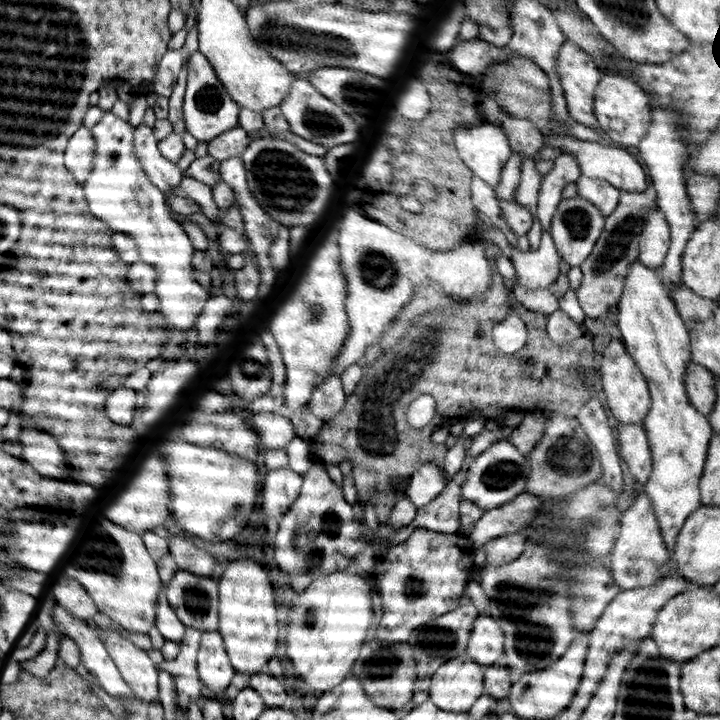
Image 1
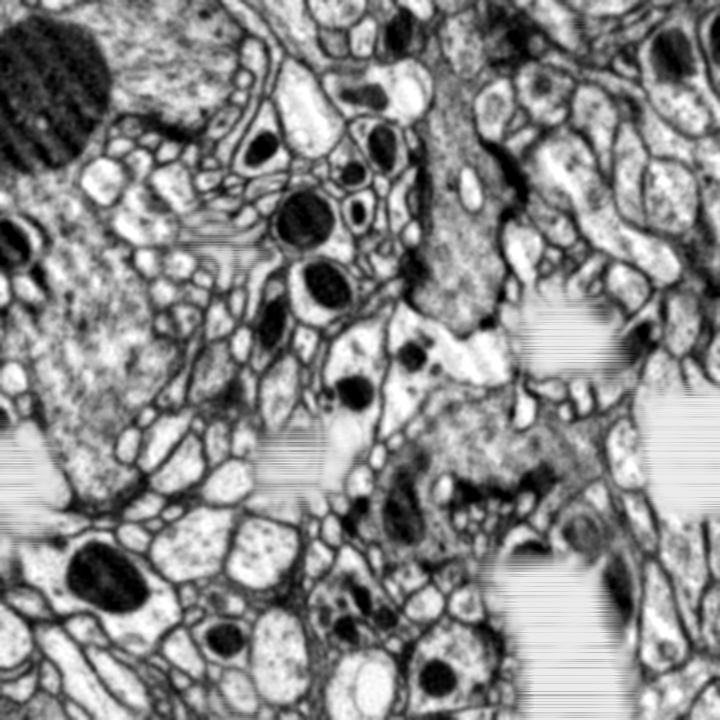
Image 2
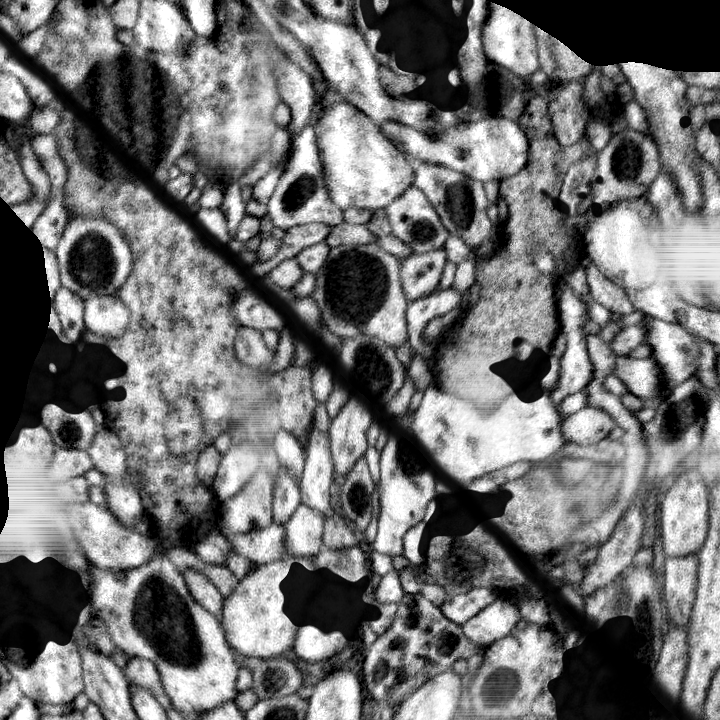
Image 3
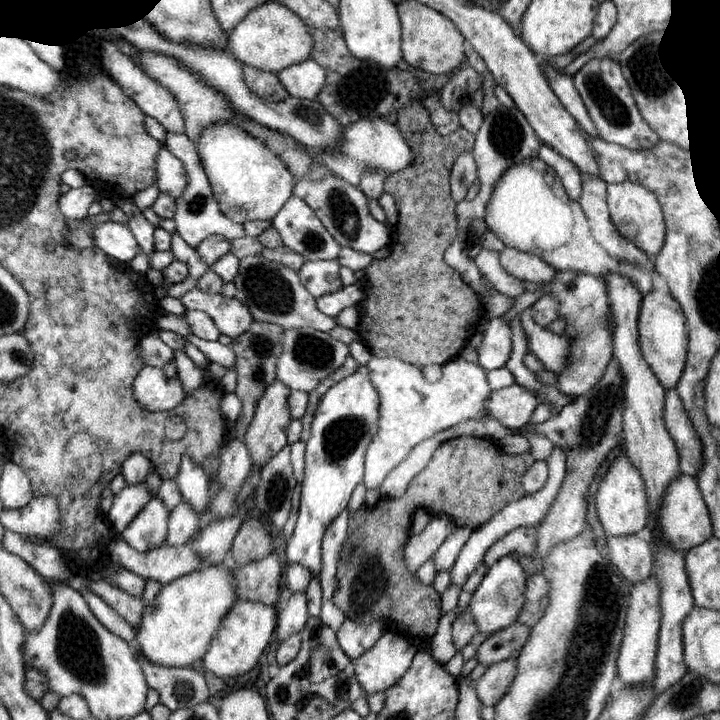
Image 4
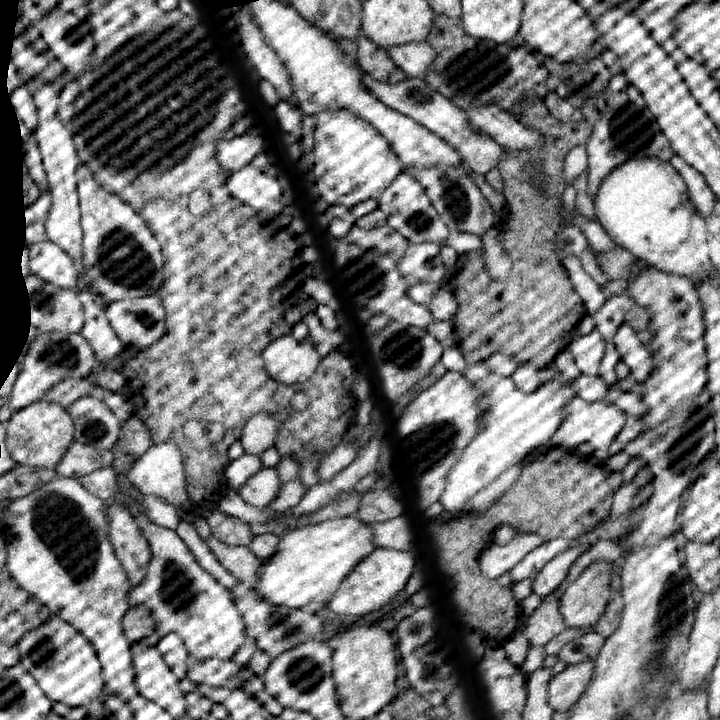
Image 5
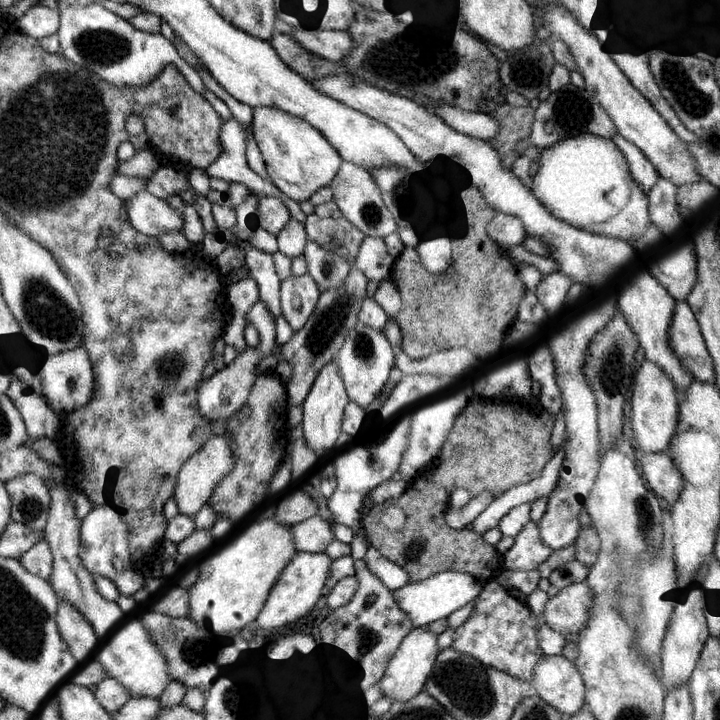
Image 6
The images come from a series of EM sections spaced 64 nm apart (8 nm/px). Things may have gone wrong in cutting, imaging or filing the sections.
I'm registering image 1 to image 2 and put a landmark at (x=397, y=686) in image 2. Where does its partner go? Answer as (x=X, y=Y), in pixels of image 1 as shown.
(x=374, y=607)

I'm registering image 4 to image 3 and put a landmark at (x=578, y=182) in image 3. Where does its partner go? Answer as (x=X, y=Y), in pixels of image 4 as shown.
(x=465, y=168)

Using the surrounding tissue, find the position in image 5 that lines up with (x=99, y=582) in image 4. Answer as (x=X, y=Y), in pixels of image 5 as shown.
(x=207, y=533)

